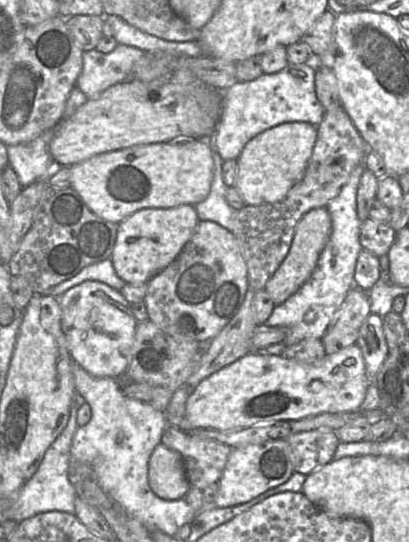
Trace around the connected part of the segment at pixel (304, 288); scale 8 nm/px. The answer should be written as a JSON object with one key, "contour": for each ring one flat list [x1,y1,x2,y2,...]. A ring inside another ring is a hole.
{"contour":[[364,164,357,165,351,172,347,183,341,188,338,196,332,199,326,206,332,220,332,232,319,256,314,272,284,303,275,306,271,316,264,323,269,327,287,327,290,329,290,333,284,341,270,345,264,352,281,355,284,348,294,345,303,339,322,339,336,310,343,303,347,293,350,289,356,287,354,284,354,273,358,255,362,250,360,229,363,223,357,214,357,193,364,170],[309,310,316,312,316,320,312,323,306,323,303,320,304,314]]}

